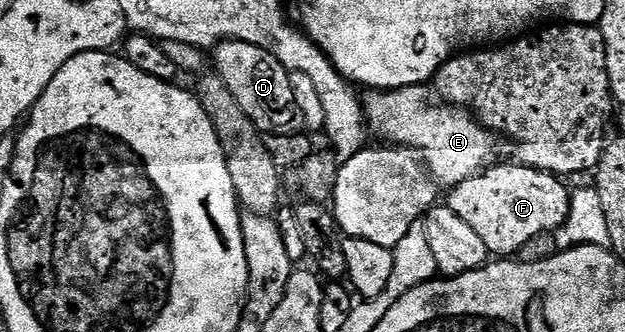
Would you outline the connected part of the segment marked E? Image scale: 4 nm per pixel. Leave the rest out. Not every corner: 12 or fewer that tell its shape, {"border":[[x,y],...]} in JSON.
{"border":[[428,86],[368,92],[378,140],[442,188],[494,166],[498,136]]}

